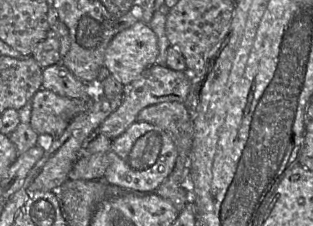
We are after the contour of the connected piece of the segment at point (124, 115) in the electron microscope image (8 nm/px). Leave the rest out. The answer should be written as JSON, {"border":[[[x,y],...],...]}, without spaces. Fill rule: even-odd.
{"border":[[[153,64],[129,86],[124,86],[123,102],[101,123],[94,134],[103,134],[113,141],[123,134],[130,125],[137,122],[137,115],[142,109],[161,102],[183,103],[189,95],[191,86],[192,79],[186,71],[174,71],[166,66]]]}

